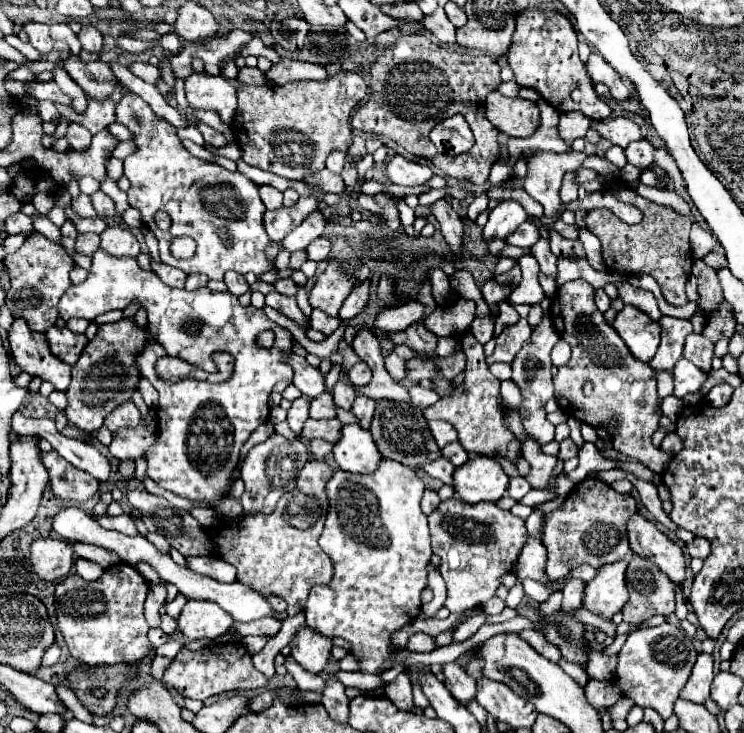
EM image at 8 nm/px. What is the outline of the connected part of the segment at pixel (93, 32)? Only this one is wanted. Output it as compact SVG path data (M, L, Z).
M82 26L82 30L78 32L78 40L82 42L84 50L88 50L88 52L100 52L100 50L102 50L102 40L104 40L104 36L102 36L102 32L100 32L98 28L94 28L94 26Z

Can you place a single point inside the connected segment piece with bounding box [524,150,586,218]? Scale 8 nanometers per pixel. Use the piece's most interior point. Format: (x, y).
(545, 172)

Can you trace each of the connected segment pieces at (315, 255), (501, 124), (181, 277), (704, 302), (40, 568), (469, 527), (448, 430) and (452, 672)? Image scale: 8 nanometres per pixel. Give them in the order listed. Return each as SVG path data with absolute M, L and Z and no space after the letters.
M316 238L314 242L310 242L306 246L306 256L308 256L308 260L314 260L314 262L326 260L328 252L330 252L330 240L326 240L326 238Z
M498 90L486 96L486 118L512 138L528 138L540 126L540 112L534 102L502 96Z
M152 262L152 272L156 272L156 276L160 276L162 282L172 286L172 288L182 288L184 286L186 274L182 270L176 270L176 268L166 266L162 262Z
M694 260L694 268L692 274L698 280L698 308L704 312L706 318L710 318L710 314L720 306L722 302L722 290L716 278L716 270L706 266L702 260Z
M38 538L30 546L30 560L42 580L54 582L70 574L76 554L74 548L60 538Z
M448 498L428 516L432 534L432 550L442 558L440 574L448 586L446 608L462 614L490 600L500 584L500 576L508 574L526 544L524 520L502 510L496 502L466 504L458 498Z
M432 420L432 422L428 422L428 426L430 426L430 432L432 432L432 436L434 436L434 440L436 440L436 444L438 444L440 448L444 448L446 444L458 440L456 428L454 428L450 422Z
M452 662L452 664L444 664L442 666L442 674L446 678L446 688L452 692L452 696L460 702L466 704L470 700L476 698L476 680L466 674L464 666Z

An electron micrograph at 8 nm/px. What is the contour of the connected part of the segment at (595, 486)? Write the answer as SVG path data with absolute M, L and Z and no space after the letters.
M586 478L574 486L566 496L562 506L544 518L544 528L540 530L540 540L548 550L546 574L554 582L580 564L590 564L600 568L616 560L628 558L632 552L628 546L626 522L636 512L636 500L630 494L620 494L612 486L604 484L598 478Z

